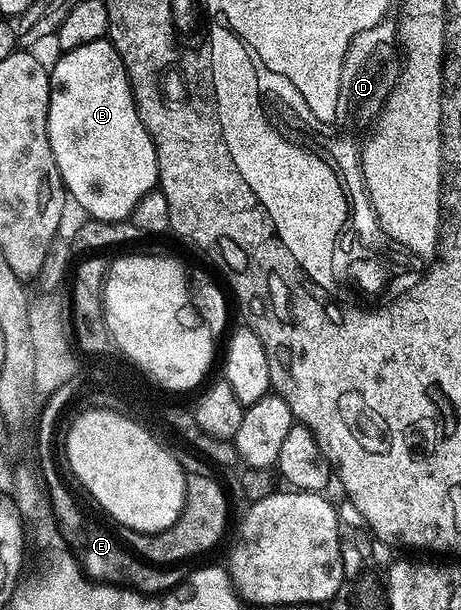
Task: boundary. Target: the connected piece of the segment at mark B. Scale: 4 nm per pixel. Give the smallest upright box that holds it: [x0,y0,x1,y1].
[47,38,158,220]

